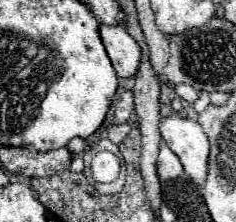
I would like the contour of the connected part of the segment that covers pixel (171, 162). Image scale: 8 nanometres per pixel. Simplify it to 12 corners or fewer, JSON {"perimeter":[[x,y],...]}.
{"perimeter":[[161,142],[157,156],[159,180],[183,174],[179,158]]}

